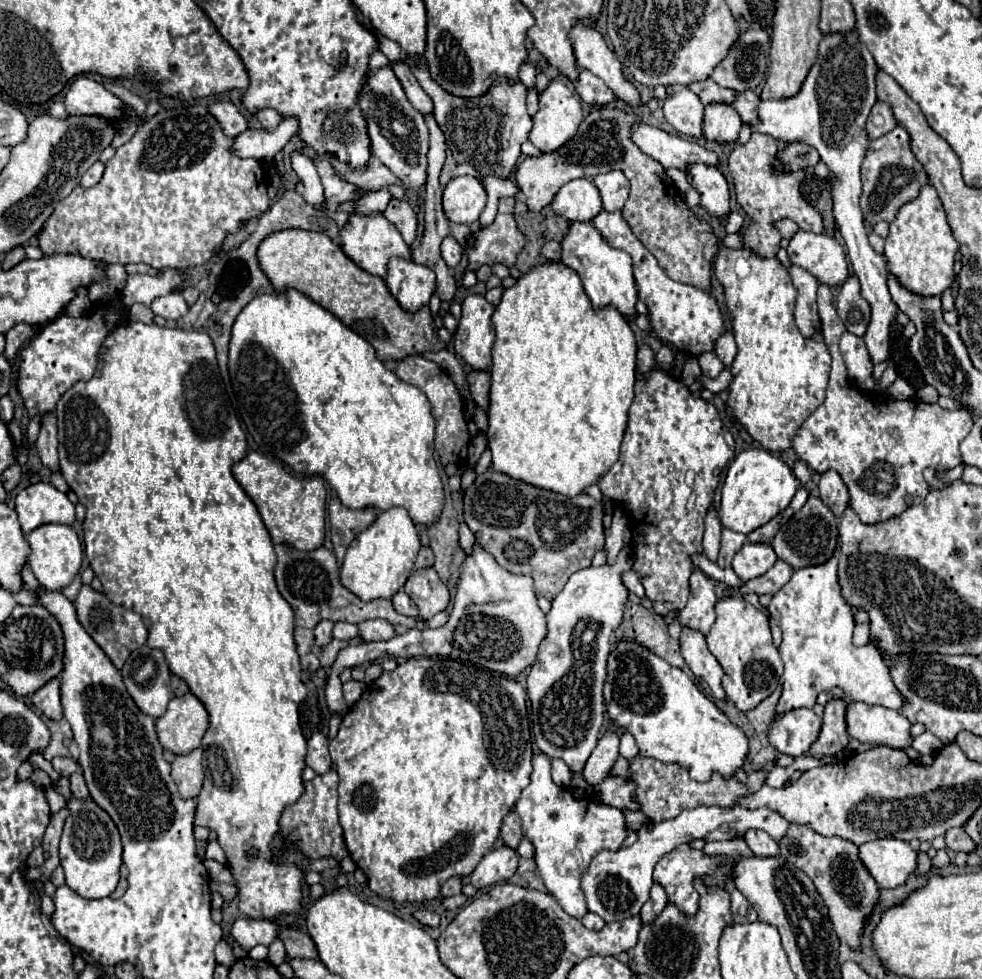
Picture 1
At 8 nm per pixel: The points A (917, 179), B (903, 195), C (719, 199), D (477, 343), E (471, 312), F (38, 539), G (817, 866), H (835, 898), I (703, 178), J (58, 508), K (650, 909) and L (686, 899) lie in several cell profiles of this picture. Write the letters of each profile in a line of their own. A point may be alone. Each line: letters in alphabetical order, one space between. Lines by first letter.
A B
C I
D E
F
G H
J
K
L

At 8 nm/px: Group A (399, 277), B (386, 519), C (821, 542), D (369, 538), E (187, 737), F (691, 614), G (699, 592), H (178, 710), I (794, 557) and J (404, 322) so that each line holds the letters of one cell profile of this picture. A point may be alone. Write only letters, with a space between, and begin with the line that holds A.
A
B D
C I
E H
F G
J

